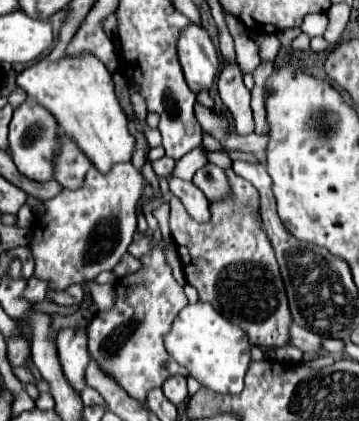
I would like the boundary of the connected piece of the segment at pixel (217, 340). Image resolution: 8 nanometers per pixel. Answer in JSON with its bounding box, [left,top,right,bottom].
[165,301,249,395]

